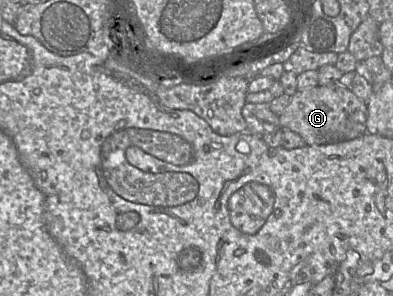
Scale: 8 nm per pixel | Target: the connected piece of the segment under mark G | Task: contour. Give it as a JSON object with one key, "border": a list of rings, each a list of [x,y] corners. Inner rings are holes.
{"border":[[[339,83],[297,90],[279,116],[280,126],[299,134],[306,145],[352,140],[367,133],[367,102]]]}

